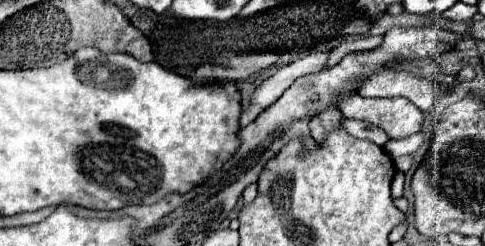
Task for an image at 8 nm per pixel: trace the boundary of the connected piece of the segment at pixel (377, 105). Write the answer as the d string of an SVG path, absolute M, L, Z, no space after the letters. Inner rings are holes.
M359 94L343 98L339 104L345 118L365 120L387 132L389 138L411 136L423 126L423 112L407 98L363 98Z

